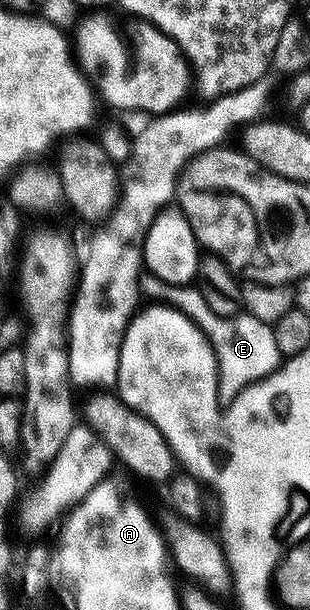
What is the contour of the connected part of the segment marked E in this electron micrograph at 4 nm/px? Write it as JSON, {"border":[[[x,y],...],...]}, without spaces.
{"border":[[[143,276],[140,289],[158,303],[165,303],[181,311],[188,319],[198,325],[198,329],[210,341],[210,346],[218,364],[218,403],[225,407],[233,403],[236,395],[244,391],[254,381],[267,377],[269,373],[279,368],[283,360],[282,352],[276,347],[276,335],[273,328],[265,325],[260,319],[250,316],[245,311],[239,311],[233,317],[216,315],[212,307],[204,299],[201,289],[193,284],[169,285],[159,277]]]}

